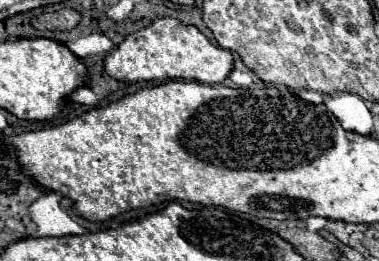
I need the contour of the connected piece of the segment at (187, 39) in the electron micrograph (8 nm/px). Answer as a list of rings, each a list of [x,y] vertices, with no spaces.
[[[163,17],[149,27],[127,35],[111,53],[105,57],[105,73],[113,79],[127,83],[165,83],[175,79],[221,83],[233,69],[233,53],[213,45],[197,27],[181,25],[177,19]]]

